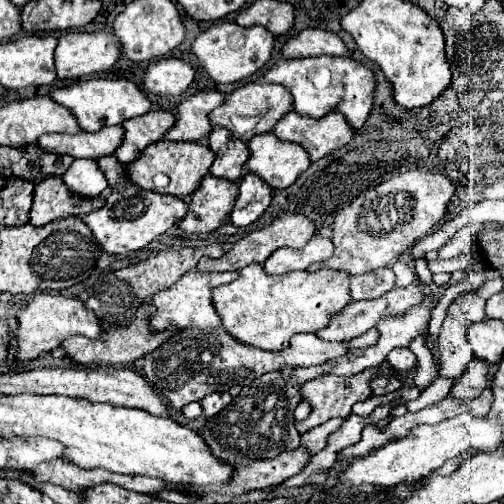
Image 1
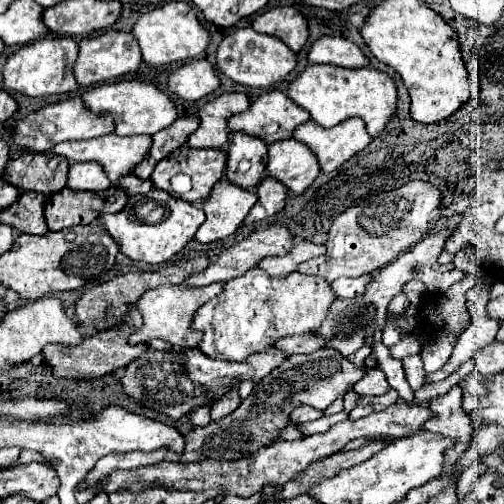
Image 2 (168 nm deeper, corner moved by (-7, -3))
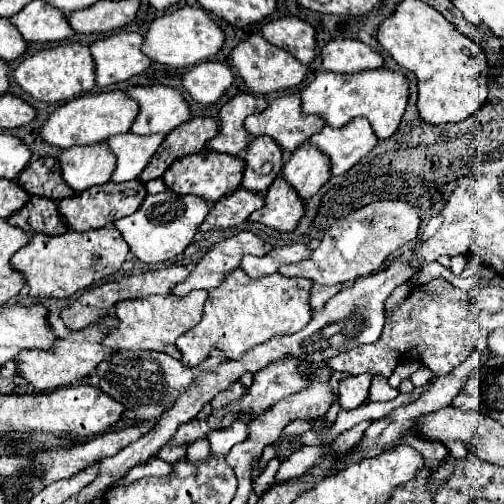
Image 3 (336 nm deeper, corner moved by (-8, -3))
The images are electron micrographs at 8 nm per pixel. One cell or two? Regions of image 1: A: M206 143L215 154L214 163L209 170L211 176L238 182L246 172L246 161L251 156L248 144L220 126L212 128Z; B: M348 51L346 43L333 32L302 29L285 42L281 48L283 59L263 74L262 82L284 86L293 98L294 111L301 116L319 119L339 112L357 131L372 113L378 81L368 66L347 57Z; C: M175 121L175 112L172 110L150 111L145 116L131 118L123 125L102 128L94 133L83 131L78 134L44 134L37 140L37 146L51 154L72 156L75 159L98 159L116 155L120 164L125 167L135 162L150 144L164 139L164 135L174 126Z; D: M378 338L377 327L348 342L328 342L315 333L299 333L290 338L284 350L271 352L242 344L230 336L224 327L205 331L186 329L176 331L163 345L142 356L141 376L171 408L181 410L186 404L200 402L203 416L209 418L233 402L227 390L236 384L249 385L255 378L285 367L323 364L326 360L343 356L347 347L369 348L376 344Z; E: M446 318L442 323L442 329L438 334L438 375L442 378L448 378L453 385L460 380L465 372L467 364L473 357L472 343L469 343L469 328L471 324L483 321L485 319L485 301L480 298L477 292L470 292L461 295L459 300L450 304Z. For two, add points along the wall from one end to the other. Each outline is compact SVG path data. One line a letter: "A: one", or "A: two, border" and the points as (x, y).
A: one
B: two, border (346, 56), (322, 54), (313, 57), (283, 59)
C: two, border (123, 125), (123, 139), (115, 150), (115, 154)
D: two, border (226, 391), (214, 391), (199, 401)
E: one

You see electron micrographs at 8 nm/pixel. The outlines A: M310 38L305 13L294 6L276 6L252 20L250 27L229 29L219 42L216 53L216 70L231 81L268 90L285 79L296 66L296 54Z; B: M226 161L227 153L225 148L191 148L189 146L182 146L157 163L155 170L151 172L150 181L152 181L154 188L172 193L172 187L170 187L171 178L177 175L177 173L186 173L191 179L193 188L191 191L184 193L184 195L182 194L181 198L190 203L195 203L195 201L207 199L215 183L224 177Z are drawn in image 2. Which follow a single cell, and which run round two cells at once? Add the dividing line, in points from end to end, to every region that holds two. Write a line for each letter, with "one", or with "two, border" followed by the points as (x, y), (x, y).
A: two, border (250, 27), (261, 33), (273, 34), (295, 54)
B: one

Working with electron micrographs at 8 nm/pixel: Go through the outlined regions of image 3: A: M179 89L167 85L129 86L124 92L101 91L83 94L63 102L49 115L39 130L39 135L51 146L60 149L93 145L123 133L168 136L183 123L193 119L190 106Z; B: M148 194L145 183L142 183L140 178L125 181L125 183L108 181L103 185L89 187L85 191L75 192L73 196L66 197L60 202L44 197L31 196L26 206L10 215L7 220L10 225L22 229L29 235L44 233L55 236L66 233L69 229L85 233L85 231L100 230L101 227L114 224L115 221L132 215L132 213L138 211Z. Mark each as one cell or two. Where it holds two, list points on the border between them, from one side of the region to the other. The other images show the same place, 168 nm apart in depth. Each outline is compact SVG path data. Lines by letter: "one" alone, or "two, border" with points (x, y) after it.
A: two, border (124, 92), (139, 106), (139, 110), (129, 129), (130, 131)
B: two, border (57, 202), (59, 215), (69, 228)

